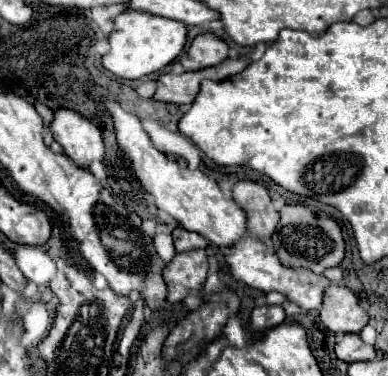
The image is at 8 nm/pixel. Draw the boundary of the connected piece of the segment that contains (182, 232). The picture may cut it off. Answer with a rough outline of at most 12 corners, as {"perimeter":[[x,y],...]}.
{"perimeter":[[174,228],[176,252],[208,248],[208,240],[188,232]]}

